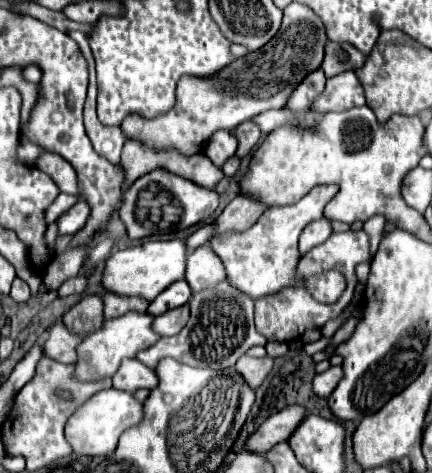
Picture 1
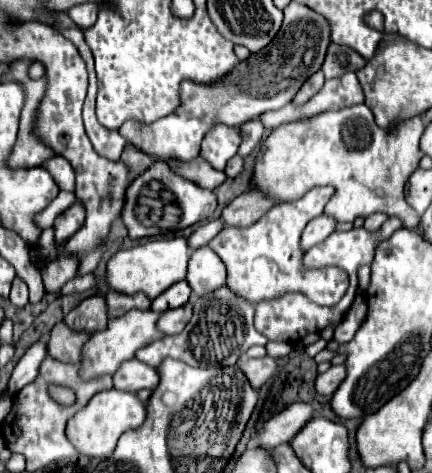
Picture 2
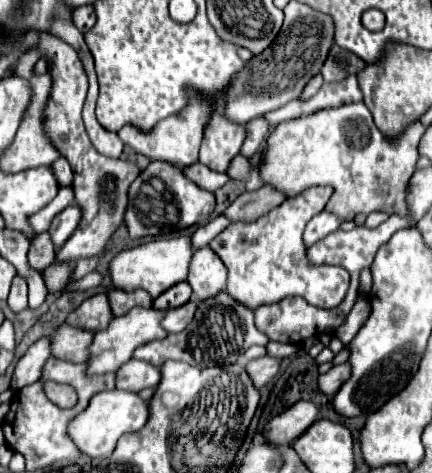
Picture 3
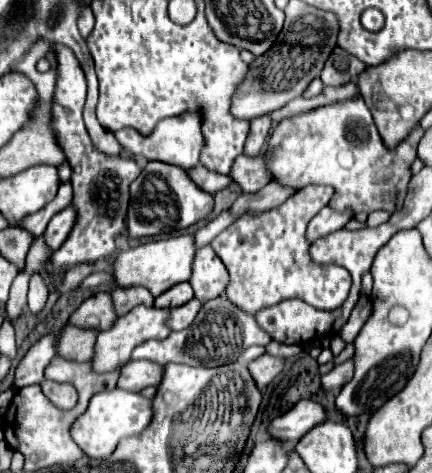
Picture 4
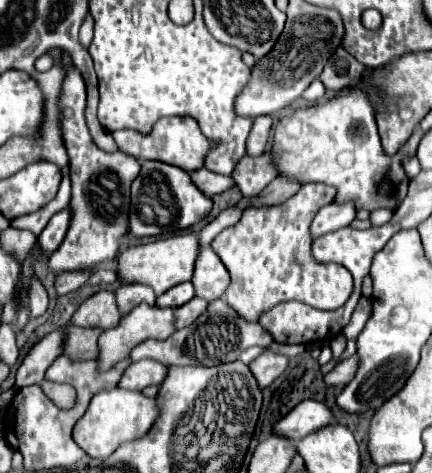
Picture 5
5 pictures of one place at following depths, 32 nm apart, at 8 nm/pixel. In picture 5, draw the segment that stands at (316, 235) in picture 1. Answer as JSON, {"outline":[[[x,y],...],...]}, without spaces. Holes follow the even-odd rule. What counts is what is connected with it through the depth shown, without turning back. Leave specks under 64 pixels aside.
{"outline":[[[330,204],[330,206],[324,206],[324,208],[314,216],[314,220],[312,220],[310,236],[312,236],[312,238],[318,238],[318,236],[324,236],[324,234],[328,234],[328,232],[340,230],[340,228],[348,226],[354,218],[356,218],[356,210],[352,208],[352,204],[344,204],[344,206]]]}

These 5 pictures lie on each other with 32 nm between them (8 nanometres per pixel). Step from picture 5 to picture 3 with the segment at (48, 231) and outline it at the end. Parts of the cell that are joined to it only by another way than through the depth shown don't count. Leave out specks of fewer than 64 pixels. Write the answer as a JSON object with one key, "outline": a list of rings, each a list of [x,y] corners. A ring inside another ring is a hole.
{"outline":[[[70,204],[64,212],[60,212],[52,226],[50,226],[50,234],[52,234],[52,242],[56,248],[60,248],[64,244],[64,240],[68,240],[68,236],[72,236],[72,232],[78,228],[82,220],[82,210],[78,204]]]}

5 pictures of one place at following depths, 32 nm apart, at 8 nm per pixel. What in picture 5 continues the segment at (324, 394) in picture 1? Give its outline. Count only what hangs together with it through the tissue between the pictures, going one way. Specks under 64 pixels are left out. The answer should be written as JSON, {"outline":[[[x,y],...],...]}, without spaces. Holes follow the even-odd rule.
{"outline":[[[352,356],[348,360],[342,360],[332,372],[328,372],[324,376],[324,382],[328,386],[332,386],[332,388],[342,388],[342,386],[346,386],[354,378],[356,368],[358,368],[358,356]]]}

